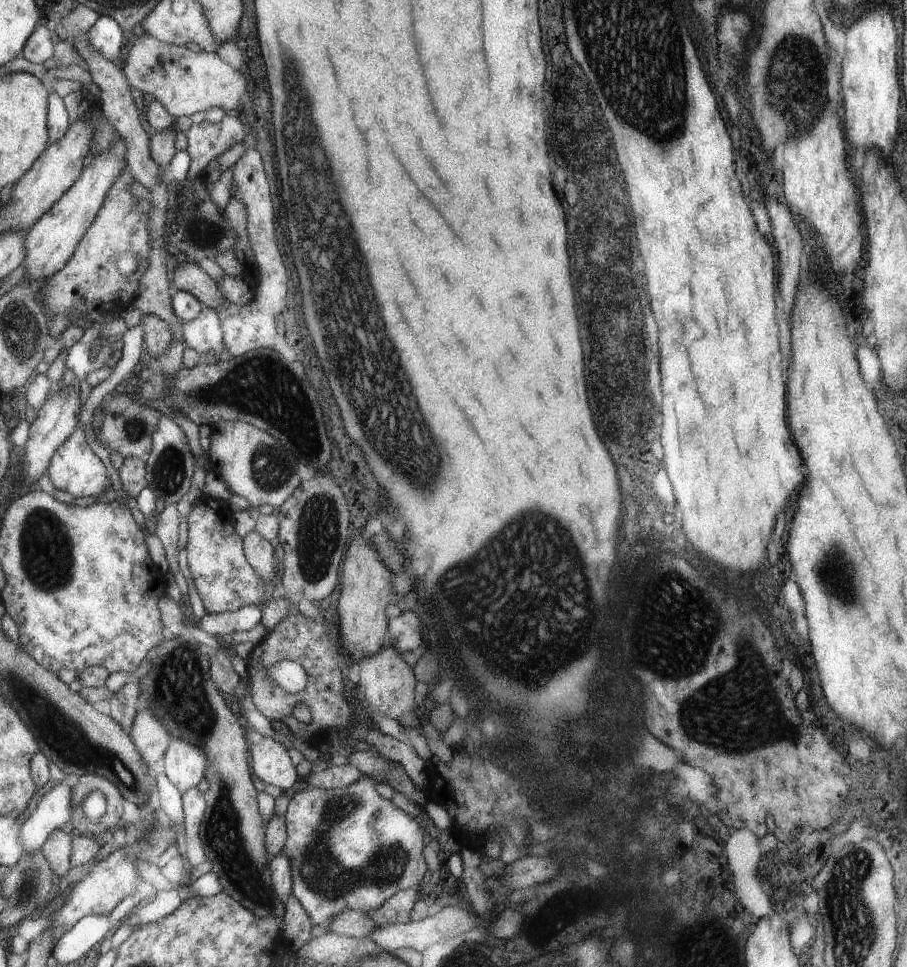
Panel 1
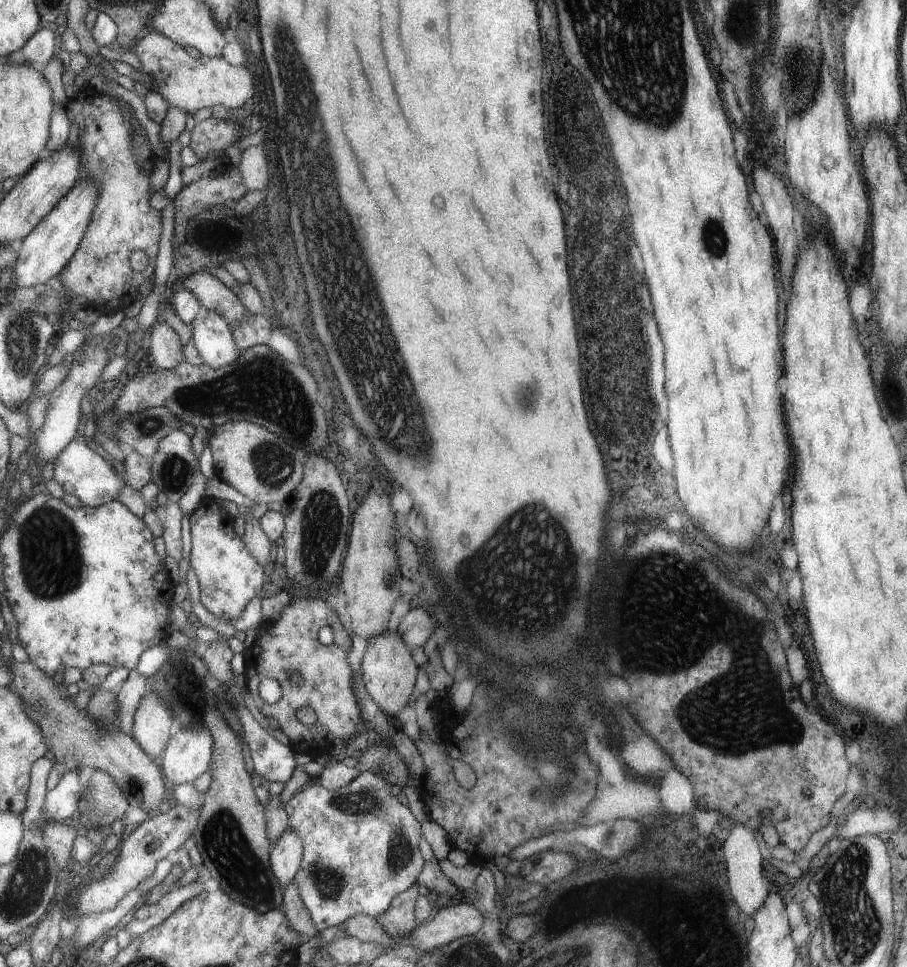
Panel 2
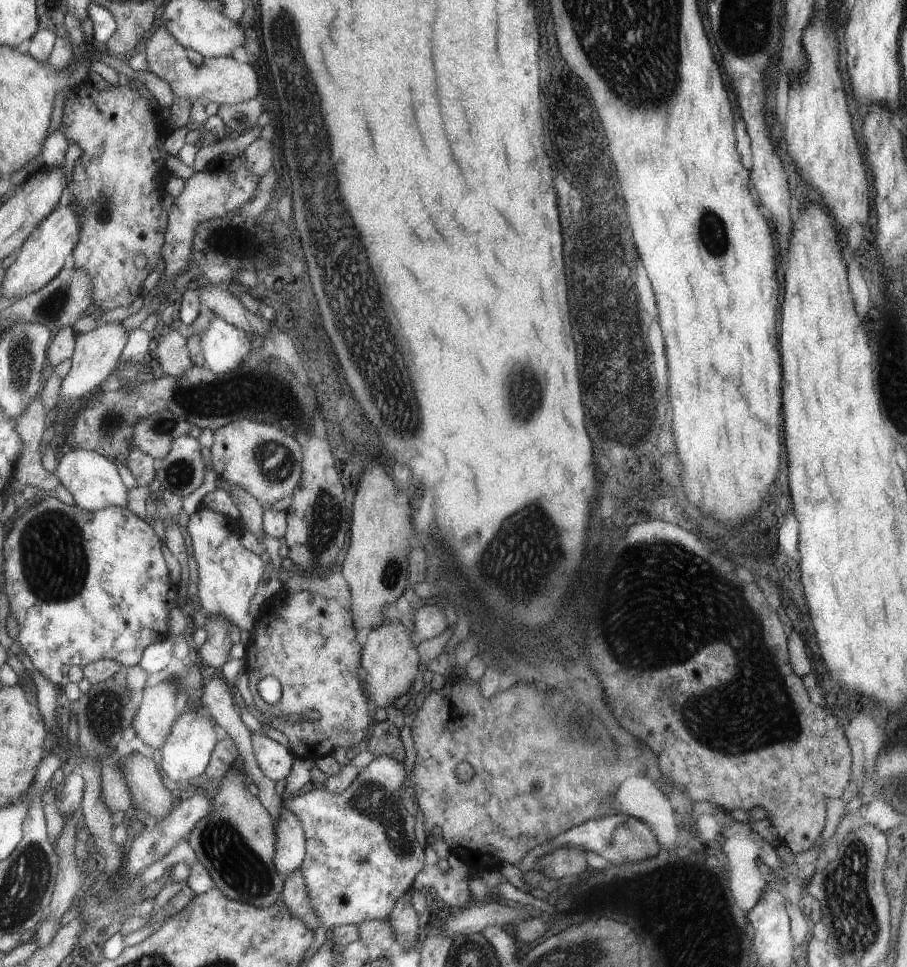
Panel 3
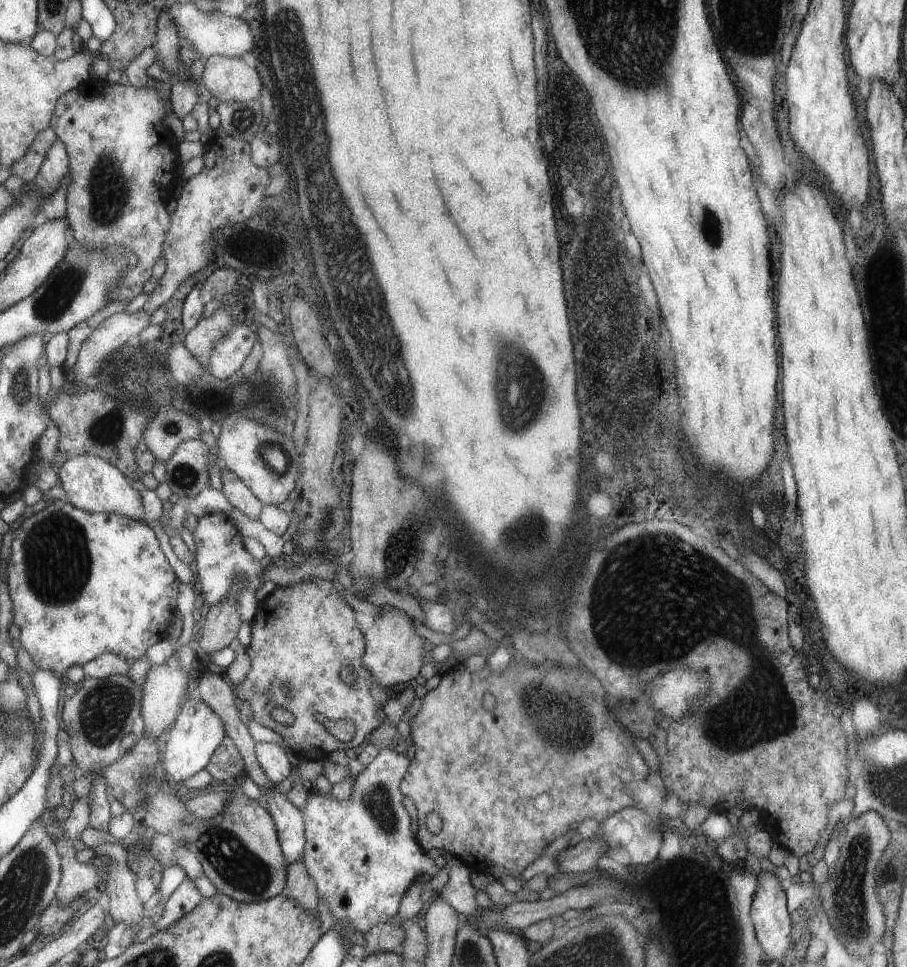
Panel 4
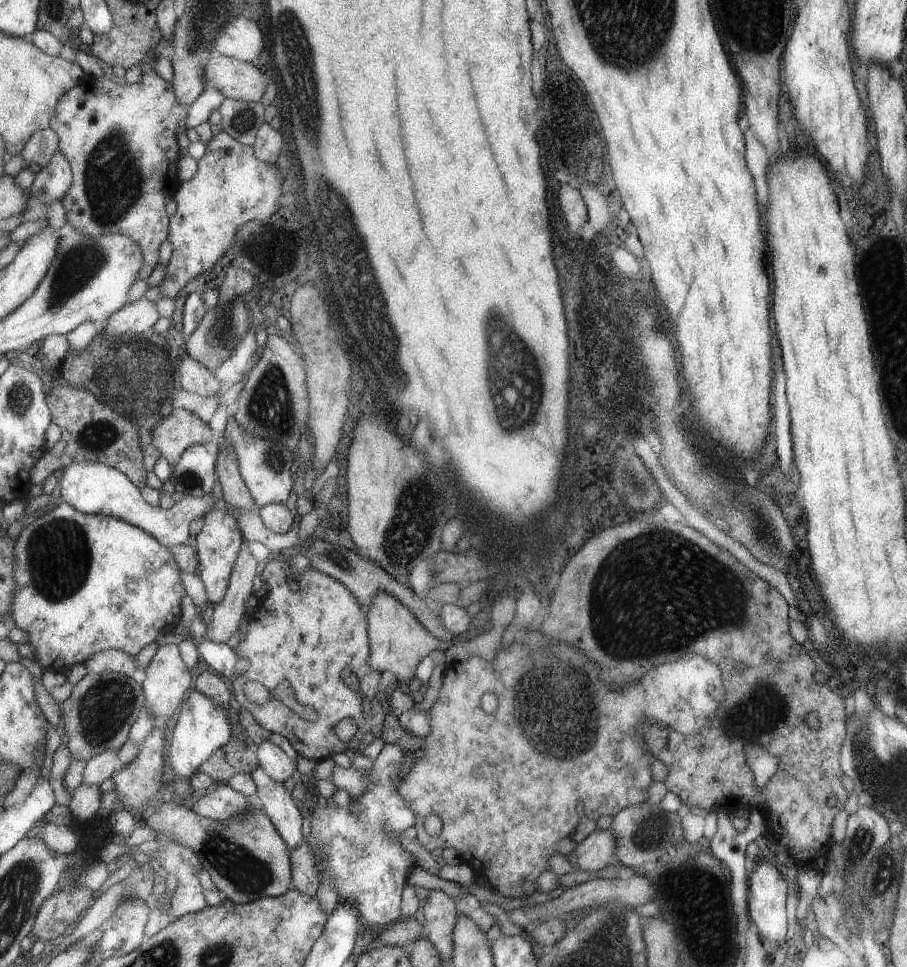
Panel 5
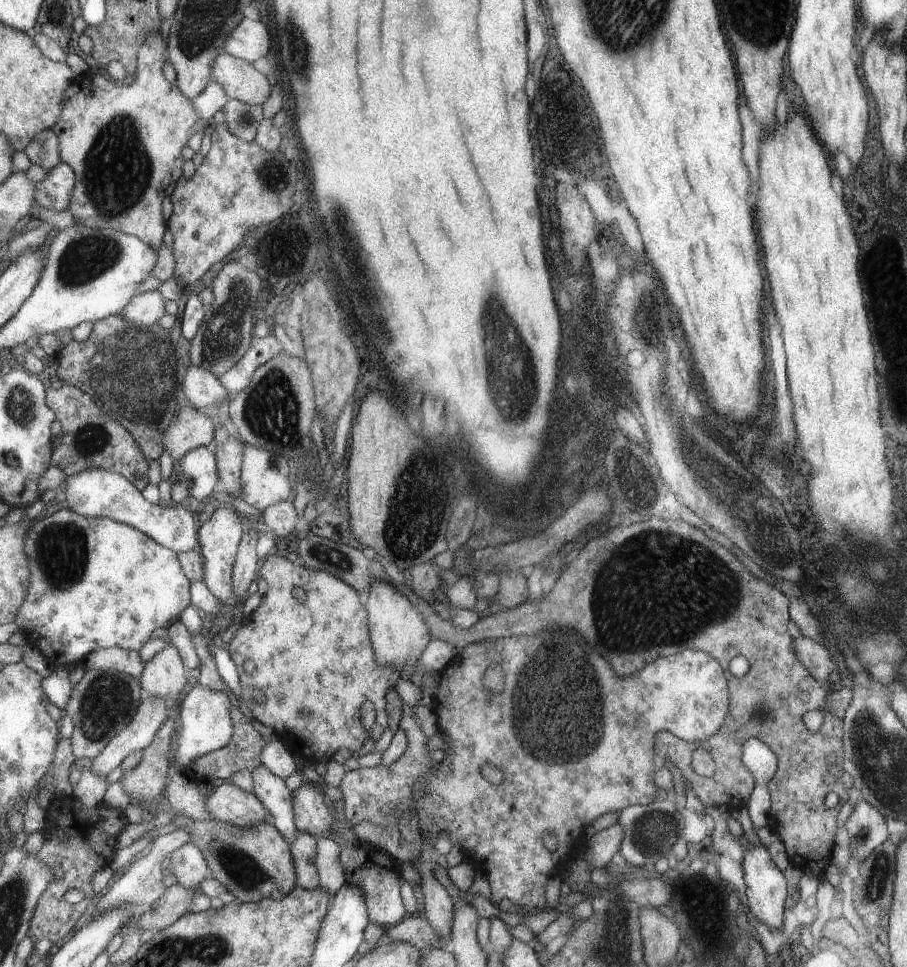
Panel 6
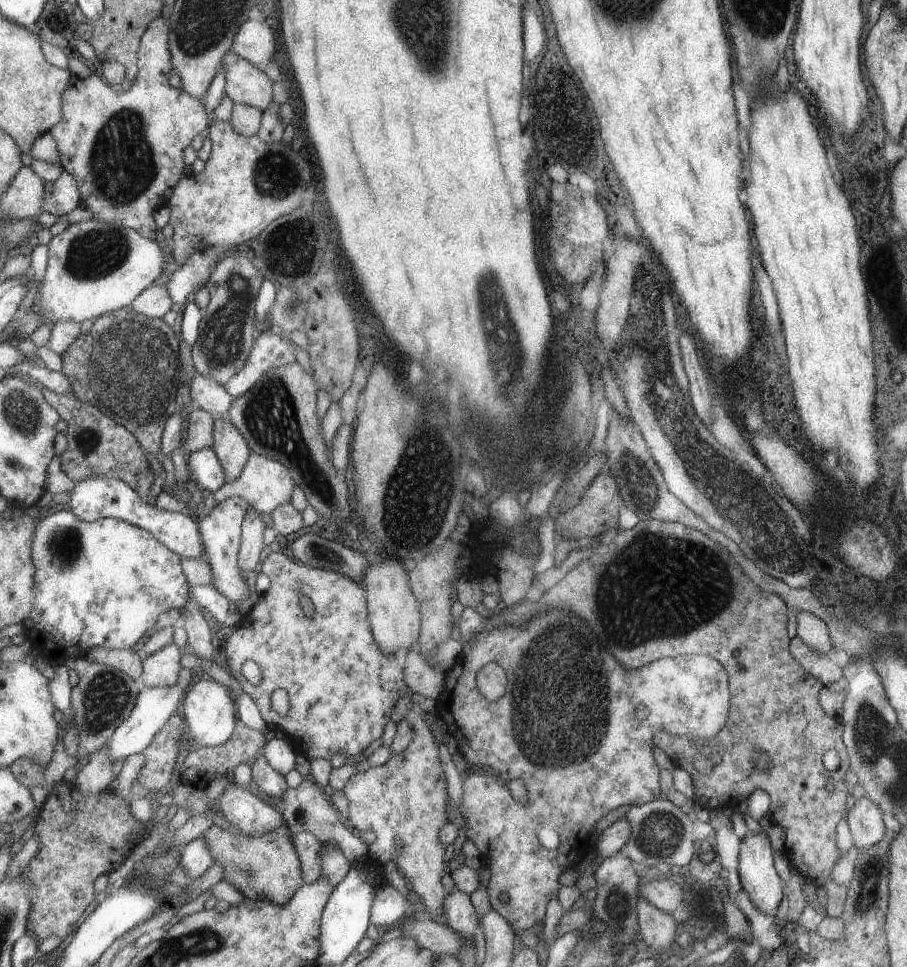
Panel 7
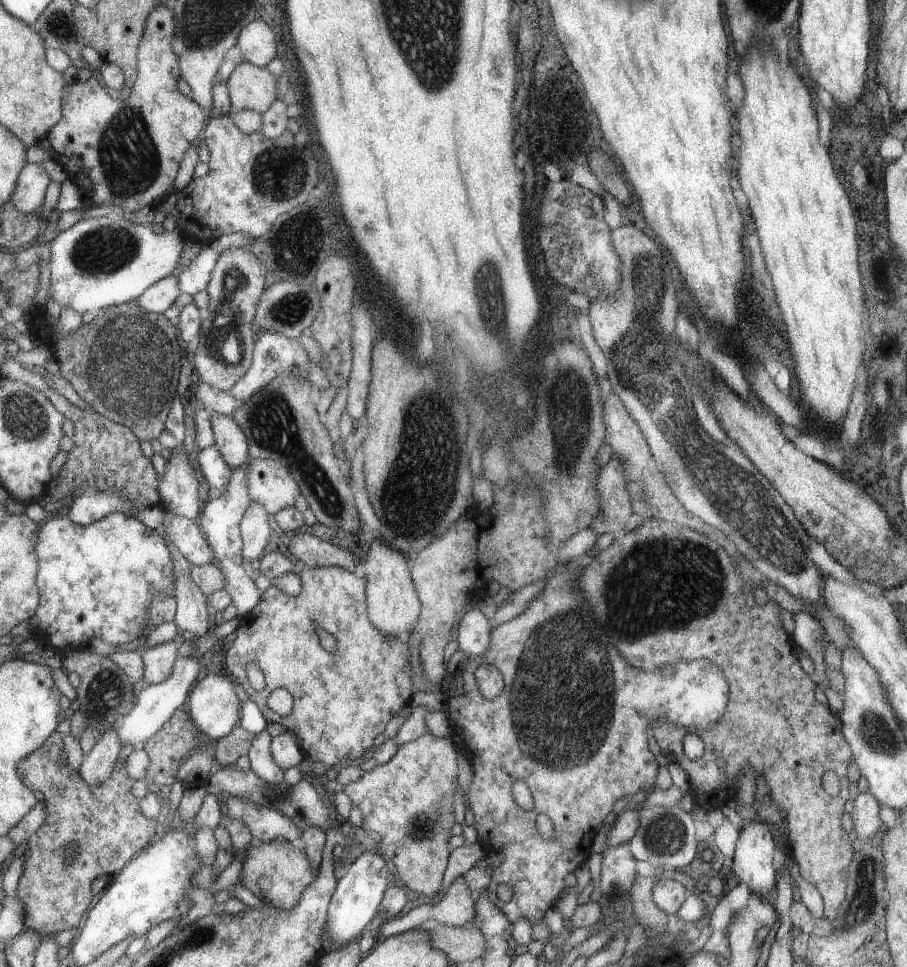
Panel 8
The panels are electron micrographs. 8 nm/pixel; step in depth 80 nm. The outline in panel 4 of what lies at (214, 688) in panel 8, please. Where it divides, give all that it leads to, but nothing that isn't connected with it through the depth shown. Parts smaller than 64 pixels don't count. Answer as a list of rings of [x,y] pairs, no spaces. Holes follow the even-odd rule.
[[[188,699],[174,722],[166,741],[162,772],[169,778],[179,782],[191,778],[199,770],[203,770],[212,760],[213,753],[227,736],[223,719],[208,702],[199,699]]]

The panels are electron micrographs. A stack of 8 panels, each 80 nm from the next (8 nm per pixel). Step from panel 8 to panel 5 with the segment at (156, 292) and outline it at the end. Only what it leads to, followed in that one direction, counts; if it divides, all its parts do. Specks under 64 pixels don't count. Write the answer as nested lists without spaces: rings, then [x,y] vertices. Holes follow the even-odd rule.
[[[141,297],[113,314],[101,333],[112,337],[124,336],[125,333],[143,334],[155,326],[159,318],[157,301]]]

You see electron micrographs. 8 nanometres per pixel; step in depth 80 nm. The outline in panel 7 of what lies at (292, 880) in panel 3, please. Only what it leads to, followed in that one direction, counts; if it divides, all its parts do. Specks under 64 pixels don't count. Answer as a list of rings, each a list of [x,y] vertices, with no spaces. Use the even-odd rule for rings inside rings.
[[[309,831],[295,833],[290,839],[300,859],[304,884],[309,884],[320,876],[320,852],[323,843]]]

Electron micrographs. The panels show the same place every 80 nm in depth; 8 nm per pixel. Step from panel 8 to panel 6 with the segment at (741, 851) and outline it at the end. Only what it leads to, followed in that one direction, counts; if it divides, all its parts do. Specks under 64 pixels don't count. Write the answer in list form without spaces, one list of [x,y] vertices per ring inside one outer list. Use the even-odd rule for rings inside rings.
[[[752,845],[744,851],[742,858],[742,877],[745,884],[744,894],[746,895],[745,908],[759,919],[759,922],[768,926],[768,929],[780,930],[782,916],[784,915],[783,901],[787,896],[785,889],[785,878],[773,861],[769,852],[763,845]]]

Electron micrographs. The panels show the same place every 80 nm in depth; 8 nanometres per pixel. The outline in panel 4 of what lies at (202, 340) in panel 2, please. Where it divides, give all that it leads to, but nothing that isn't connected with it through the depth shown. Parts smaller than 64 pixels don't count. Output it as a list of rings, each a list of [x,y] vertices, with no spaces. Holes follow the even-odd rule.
[[[242,322],[233,327],[225,338],[221,334],[216,338],[216,344],[212,350],[209,374],[222,381],[231,378],[233,374],[238,374],[257,338],[256,333],[252,333],[249,326],[245,326]]]

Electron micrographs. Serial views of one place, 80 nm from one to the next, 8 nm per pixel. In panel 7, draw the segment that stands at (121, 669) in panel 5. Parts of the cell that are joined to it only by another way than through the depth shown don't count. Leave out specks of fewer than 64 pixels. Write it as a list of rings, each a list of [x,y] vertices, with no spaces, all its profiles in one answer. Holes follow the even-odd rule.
[[[97,647],[91,649],[87,658],[90,661],[98,662],[124,673],[130,674],[134,679],[141,678],[144,671],[144,658],[132,649],[108,649]]]

